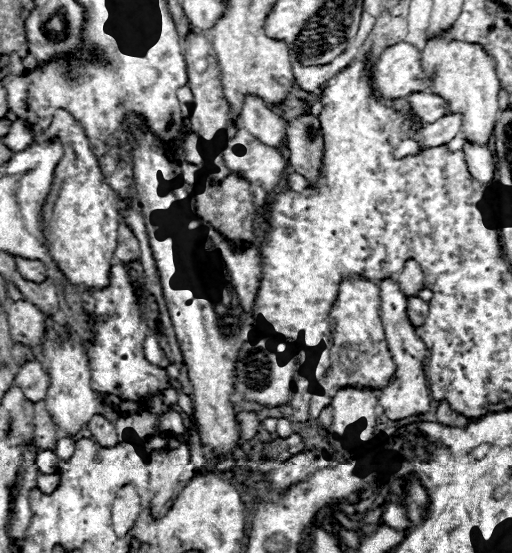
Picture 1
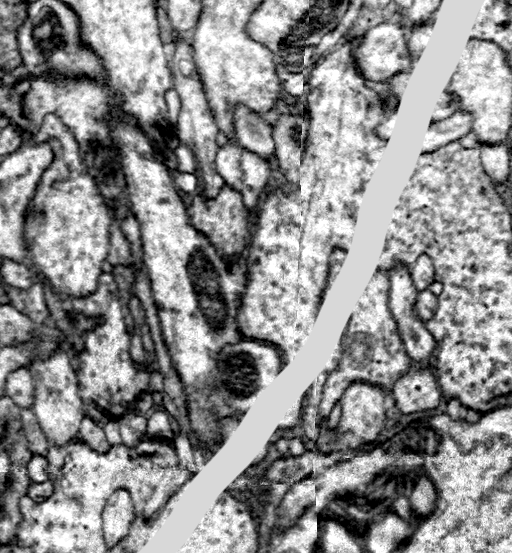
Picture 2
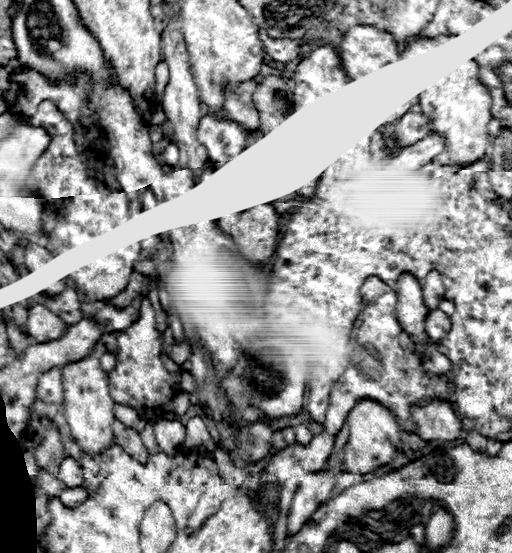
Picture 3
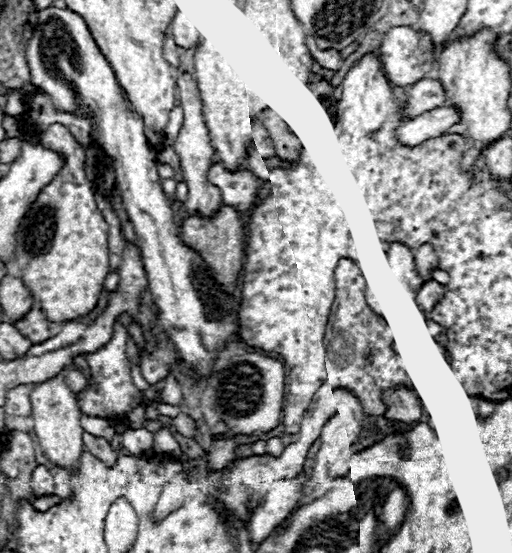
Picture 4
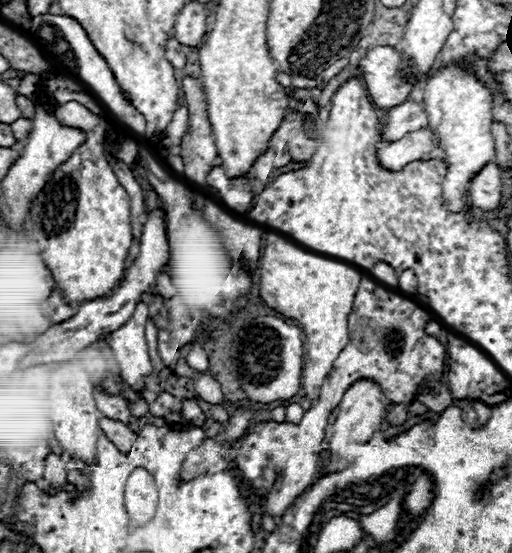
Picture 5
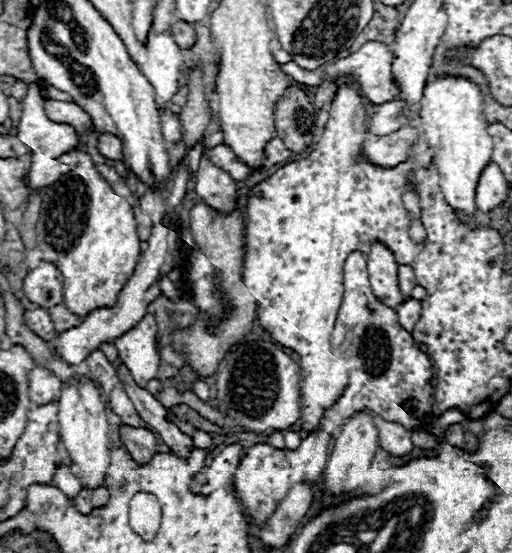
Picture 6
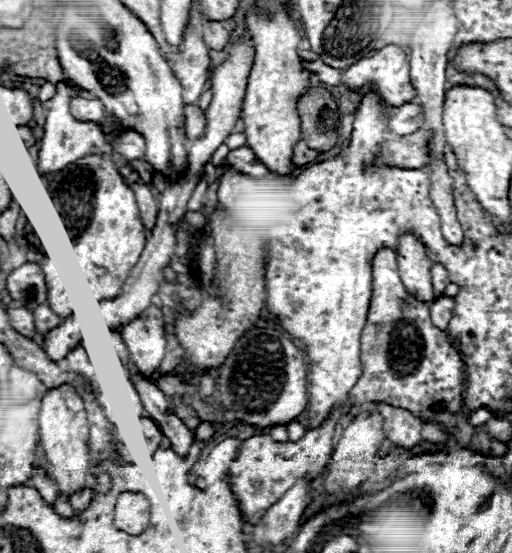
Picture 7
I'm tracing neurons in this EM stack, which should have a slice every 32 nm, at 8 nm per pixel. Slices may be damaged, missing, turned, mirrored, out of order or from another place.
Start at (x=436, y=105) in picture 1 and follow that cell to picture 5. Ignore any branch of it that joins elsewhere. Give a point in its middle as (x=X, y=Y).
(x=411, y=116)

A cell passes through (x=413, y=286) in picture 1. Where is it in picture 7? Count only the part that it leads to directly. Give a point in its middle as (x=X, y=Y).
(x=440, y=276)

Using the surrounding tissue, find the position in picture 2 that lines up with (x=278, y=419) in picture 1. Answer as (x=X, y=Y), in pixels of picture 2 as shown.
(x=290, y=439)

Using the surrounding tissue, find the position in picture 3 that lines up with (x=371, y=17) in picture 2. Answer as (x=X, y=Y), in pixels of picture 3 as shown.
(x=358, y=17)

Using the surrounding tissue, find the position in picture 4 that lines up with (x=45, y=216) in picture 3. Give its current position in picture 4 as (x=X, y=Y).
(x=22, y=248)

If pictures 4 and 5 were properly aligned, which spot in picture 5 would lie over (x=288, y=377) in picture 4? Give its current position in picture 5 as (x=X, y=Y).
(x=307, y=342)

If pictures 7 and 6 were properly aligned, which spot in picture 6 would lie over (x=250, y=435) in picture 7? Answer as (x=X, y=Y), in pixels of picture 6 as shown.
(x=250, y=444)

